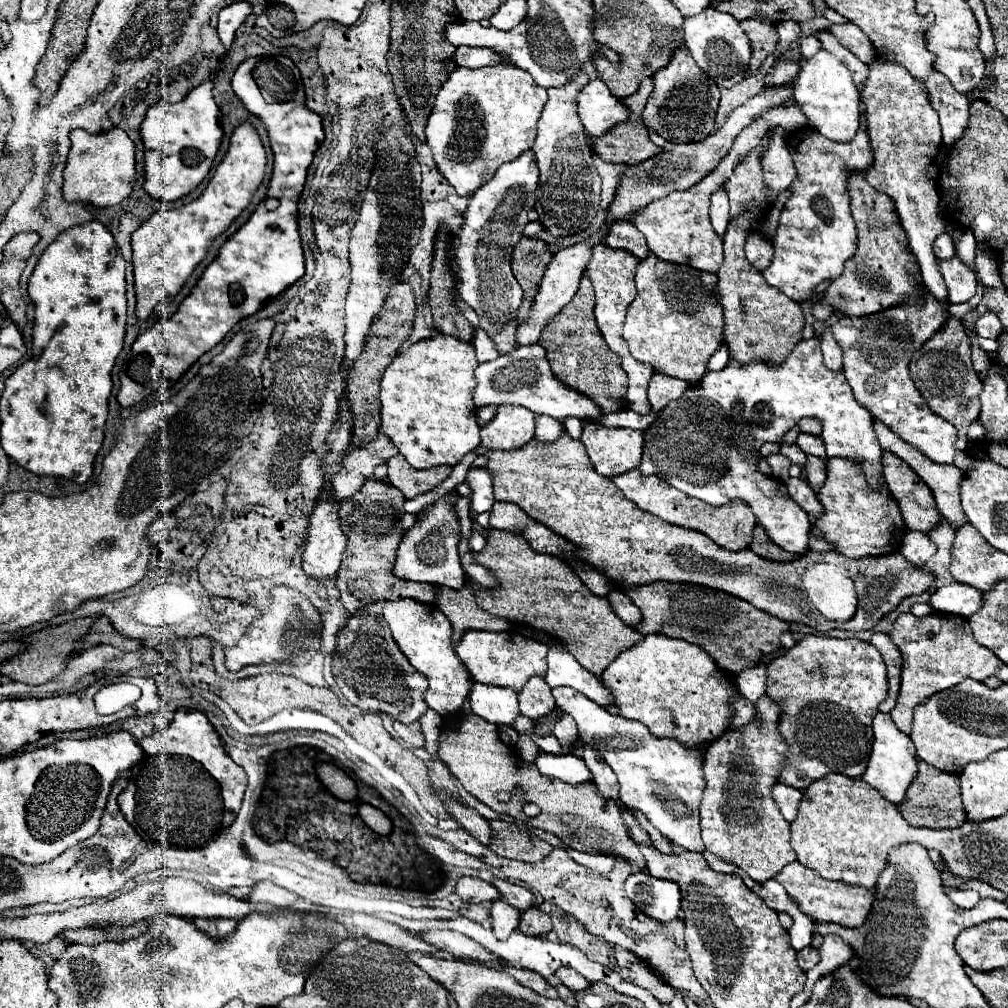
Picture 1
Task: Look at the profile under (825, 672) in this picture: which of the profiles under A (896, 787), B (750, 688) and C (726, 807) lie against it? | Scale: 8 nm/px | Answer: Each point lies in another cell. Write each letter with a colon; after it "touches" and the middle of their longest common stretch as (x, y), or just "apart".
A: touches (871, 743)
B: touches (766, 678)
C: touches (780, 733)

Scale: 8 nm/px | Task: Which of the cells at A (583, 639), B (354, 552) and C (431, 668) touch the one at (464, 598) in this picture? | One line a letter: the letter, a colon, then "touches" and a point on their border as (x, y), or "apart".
A: touches (484, 609)
B: touches (436, 594)
C: touches (448, 621)

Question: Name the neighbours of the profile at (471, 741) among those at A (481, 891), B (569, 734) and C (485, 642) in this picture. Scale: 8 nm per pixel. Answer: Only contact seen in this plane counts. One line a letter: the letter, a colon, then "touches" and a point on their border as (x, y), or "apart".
A: apart
B: apart
C: apart

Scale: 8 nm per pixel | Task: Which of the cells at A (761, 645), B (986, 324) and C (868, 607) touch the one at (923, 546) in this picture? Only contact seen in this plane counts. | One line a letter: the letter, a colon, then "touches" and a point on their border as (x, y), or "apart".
A: apart
B: apart
C: touches (908, 560)

